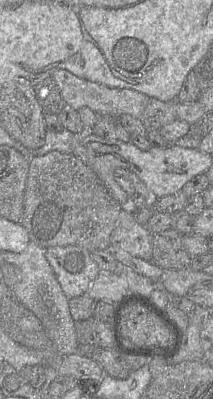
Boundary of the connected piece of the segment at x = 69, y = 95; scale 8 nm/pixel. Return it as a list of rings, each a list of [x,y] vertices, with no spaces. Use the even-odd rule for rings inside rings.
[[[64,69],[54,71],[51,78],[55,81],[61,97],[67,106],[70,106],[76,111],[83,107],[88,107],[99,116],[119,117],[128,114],[140,119],[150,99],[146,94],[136,90],[108,87],[79,78]]]

